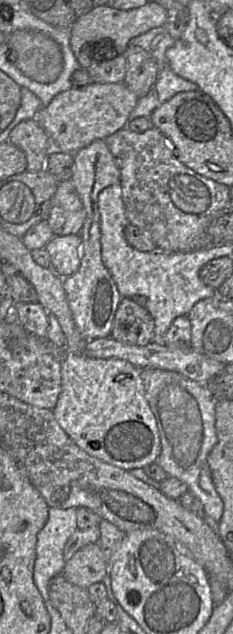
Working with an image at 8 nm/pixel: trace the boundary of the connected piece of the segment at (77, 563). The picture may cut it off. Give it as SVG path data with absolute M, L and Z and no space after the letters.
M92 543L82 547L65 561L63 576L68 582L87 589L103 580L107 574L107 565L97 543Z

